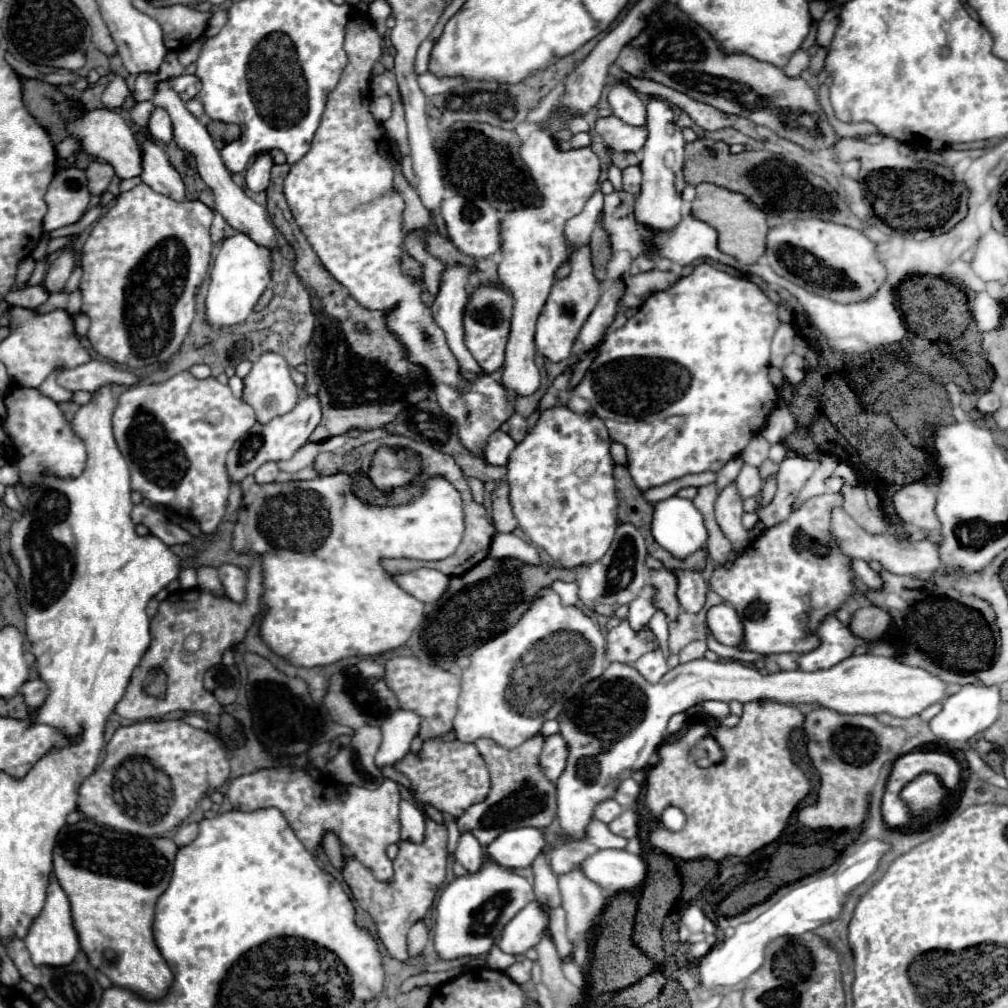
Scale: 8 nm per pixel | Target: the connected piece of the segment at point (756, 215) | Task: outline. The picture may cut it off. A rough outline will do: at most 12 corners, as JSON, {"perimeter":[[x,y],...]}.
{"perimeter":[[696,187],[692,213],[722,253],[756,263],[768,215],[736,191]]}

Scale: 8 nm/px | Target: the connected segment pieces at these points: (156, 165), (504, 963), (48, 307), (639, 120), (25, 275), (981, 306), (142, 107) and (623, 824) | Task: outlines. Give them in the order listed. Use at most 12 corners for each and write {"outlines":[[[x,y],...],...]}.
{"outlines":[[[144,135],[140,179],[174,201],[186,199],[184,181],[164,149]],[[492,947],[486,963],[492,969],[506,971],[514,957]],[[54,291],[38,313],[68,307],[68,293]],[[624,83],[608,95],[624,123],[646,125],[646,103]],[[32,257],[20,261],[16,289],[26,287],[36,261]],[[978,293],[972,317],[980,331],[1000,325],[1002,307],[988,293]],[[136,103],[130,111],[132,121],[146,129],[154,105]],[[626,809],[610,823],[610,831],[632,839],[640,833],[640,815]]]}

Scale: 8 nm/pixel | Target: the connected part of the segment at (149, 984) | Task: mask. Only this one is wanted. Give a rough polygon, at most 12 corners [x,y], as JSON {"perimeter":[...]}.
{"perimeter":[[66,825],[52,873],[80,947],[146,999],[172,983],[152,937],[176,843]]}

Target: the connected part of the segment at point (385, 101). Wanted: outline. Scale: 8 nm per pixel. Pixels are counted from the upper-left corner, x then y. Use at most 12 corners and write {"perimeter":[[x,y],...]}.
{"perimeter":[[378,97],[370,105],[376,121],[384,123],[392,113],[392,101]]}

